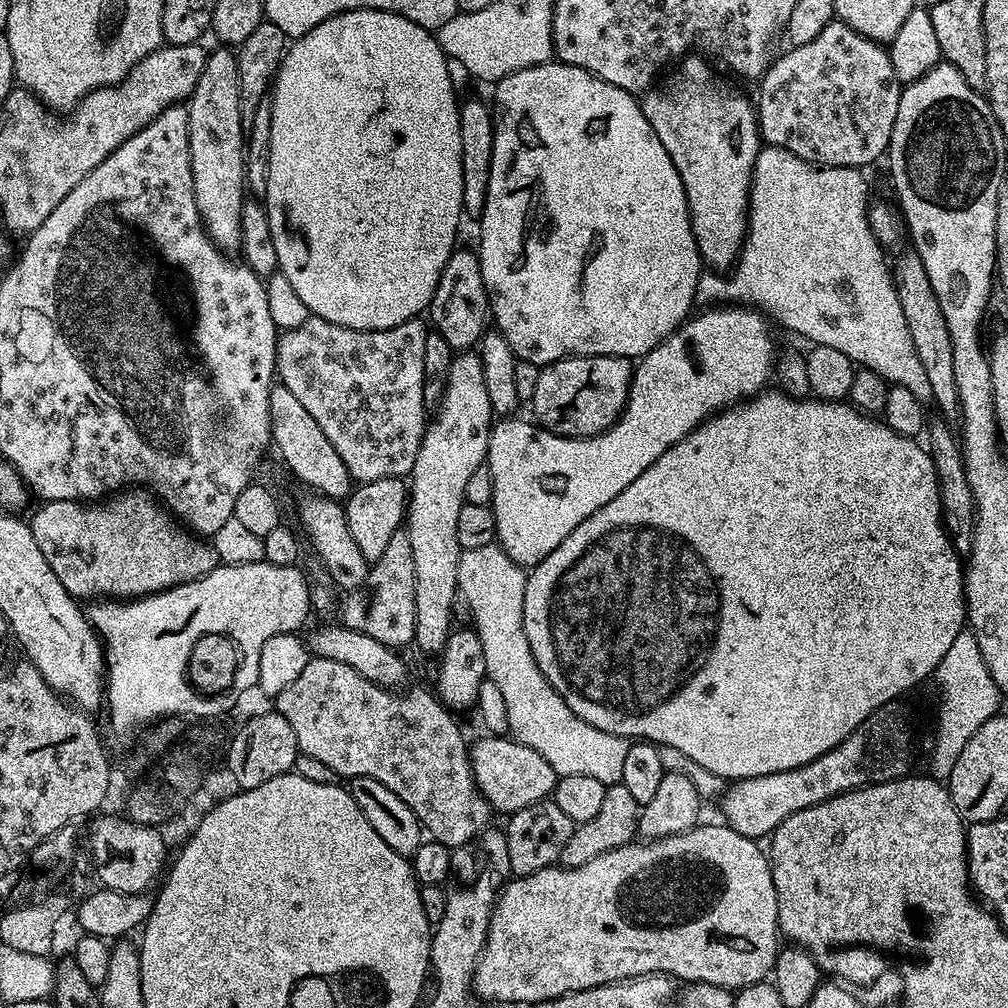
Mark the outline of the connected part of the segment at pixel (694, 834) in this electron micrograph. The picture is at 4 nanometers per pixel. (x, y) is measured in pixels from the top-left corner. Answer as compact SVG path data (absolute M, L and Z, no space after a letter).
M701 822L689 832L674 834L661 840L624 844L573 868L553 866L538 870L529 876L509 879L500 897L496 899L496 905L492 907L488 937L472 975L473 993L484 1000L493 1000L496 1004L530 1006L534 1002L553 1000L568 992L590 990L603 984L619 984L622 980L632 980L636 976L659 974L673 977L680 982L713 984L729 990L739 990L751 984L761 983L776 964L776 953L782 933L778 922L778 894L774 890L772 865L765 849L763 852L756 844L759 843L753 837L738 834L738 830L729 828L723 822Z

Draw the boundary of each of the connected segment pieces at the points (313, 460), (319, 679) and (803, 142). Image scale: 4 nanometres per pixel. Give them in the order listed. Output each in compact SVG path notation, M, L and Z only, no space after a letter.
M273 383L270 390L270 420L272 422L272 444L280 451L284 464L313 493L328 496L331 500L347 501L352 493L354 481L346 470L346 462L338 458L338 450L330 443L330 438L322 434L322 426L314 422L314 417L286 390L282 383Z
M318 656L309 659L306 670L302 670L302 674L298 674L298 678L294 678L294 682L290 682L290 686L286 686L286 690L282 690L282 694L278 694L274 698L274 708L275 711L282 714L282 718L286 718L286 722L290 722L290 726L294 730L294 738L303 755L318 758L318 762L326 762L326 766L330 766L330 770L334 770L337 777L361 776L362 778L374 778L374 782L382 782L382 786L386 786L386 790L394 790L394 794L398 794L398 798L402 798L402 802L406 802L406 806L410 806L410 810L414 810L414 814L420 819L420 827L431 839L444 844L449 850L455 850L464 844L472 843L485 828L489 827L493 823L494 813L476 785L476 779L472 773L470 744L469 741L464 741L464 732L456 725L456 720L452 717L455 715L445 708L431 691L428 693L423 692L420 688L411 688L409 687L407 690L383 688L370 682L370 678L362 678L362 674L358 674L358 670L354 670L342 662L334 662L330 658Z
M833 19L825 30L818 34L813 41L806 43L804 46L791 47L784 56L779 56L769 65L769 68L761 77L760 94L756 97L757 120L760 126L761 139L771 147L790 150L804 161L810 161L812 164L819 164L825 168L859 168L867 169L867 164L872 164L876 159L883 157L888 151L890 134L894 130L894 122L898 118L898 102L902 85L898 77L894 74L894 66L888 57L887 47L883 43L866 38L858 34L849 24L843 24L840 19Z

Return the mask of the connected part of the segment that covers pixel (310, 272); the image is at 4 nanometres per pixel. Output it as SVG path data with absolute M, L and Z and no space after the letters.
M355 8L349 12L343 12L337 16L326 18L326 22L318 22L314 30L310 30L305 36L299 37L296 44L287 49L284 58L280 62L280 68L276 71L275 81L270 89L270 103L272 106L272 121L270 122L270 162L268 163L268 181L266 190L262 194L262 203L268 210L270 218L270 234L274 234L274 254L278 254L278 272L289 280L290 286L294 286L294 294L306 302L309 313L326 322L334 322L338 326L346 326L350 330L362 330L373 332L374 330L390 330L407 320L417 319L420 311L427 309L434 298L434 290L438 286L438 278L441 270L446 266L450 254L457 247L456 231L460 228L460 216L464 212L462 202L462 134L460 133L460 104L456 100L456 92L452 89L452 72L448 69L450 60L445 55L437 37L431 31L422 26L410 22L410 18L402 18L393 12L383 12L377 8Z

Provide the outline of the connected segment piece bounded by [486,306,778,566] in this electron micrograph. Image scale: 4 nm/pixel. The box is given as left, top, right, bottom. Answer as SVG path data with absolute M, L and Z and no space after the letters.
M708 306L700 310L700 313L698 312L685 320L657 348L650 350L648 355L639 361L638 370L633 371L632 374L632 385L628 391L628 401L624 403L624 412L614 424L604 432L599 432L597 436L556 436L537 426L531 419L528 421L516 420L517 418L500 418L493 423L492 433L488 439L488 459L486 461L490 474L494 474L494 498L490 507L496 519L495 539L500 547L507 550L514 563L521 566L535 566L542 563L579 524L586 522L586 518L590 518L590 514L602 510L602 506L606 506L606 502L610 502L614 498L618 498L618 494L622 494L622 490L626 490L626 486L630 486L630 482L634 482L634 478L638 478L638 474L642 474L642 470L654 466L654 462L658 458L662 458L662 454L666 450L670 450L670 446L674 446L682 438L686 438L709 416L715 416L717 412L722 412L725 408L731 408L733 404L739 404L765 391L767 384L764 383L767 380L771 381L774 376L774 361L777 359L778 351L776 352L776 344L772 341L772 332L768 329L770 324L764 313L747 306Z

